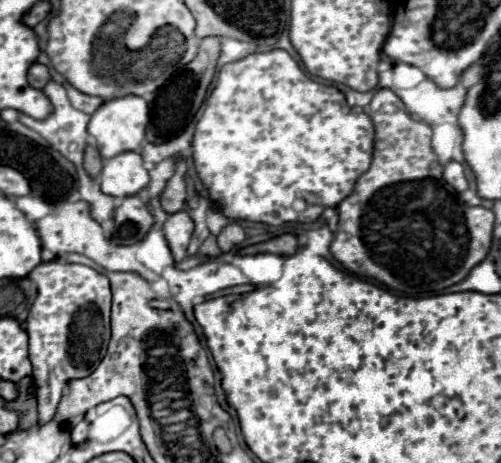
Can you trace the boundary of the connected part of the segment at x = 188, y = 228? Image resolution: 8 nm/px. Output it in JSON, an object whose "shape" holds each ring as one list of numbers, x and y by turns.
{"shape":[[180,211,180,213,174,213,174,215,168,215,162,231,164,231,164,237,168,241,168,247,172,251,172,257,176,263,180,263,184,257,186,257,186,247,190,243,190,235,192,235,192,221,188,217,186,211]]}

